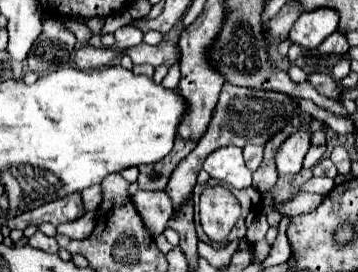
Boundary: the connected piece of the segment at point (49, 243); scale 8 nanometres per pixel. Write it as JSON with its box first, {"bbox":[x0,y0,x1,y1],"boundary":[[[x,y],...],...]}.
{"bbox":[29,232,59,254],"boundary":[[[37,232],[33,238],[29,238],[29,244],[31,244],[33,248],[39,248],[39,250],[43,250],[43,252],[51,252],[51,254],[59,252],[59,246],[57,246],[55,238],[49,238],[49,236],[41,234],[41,232]]]}

